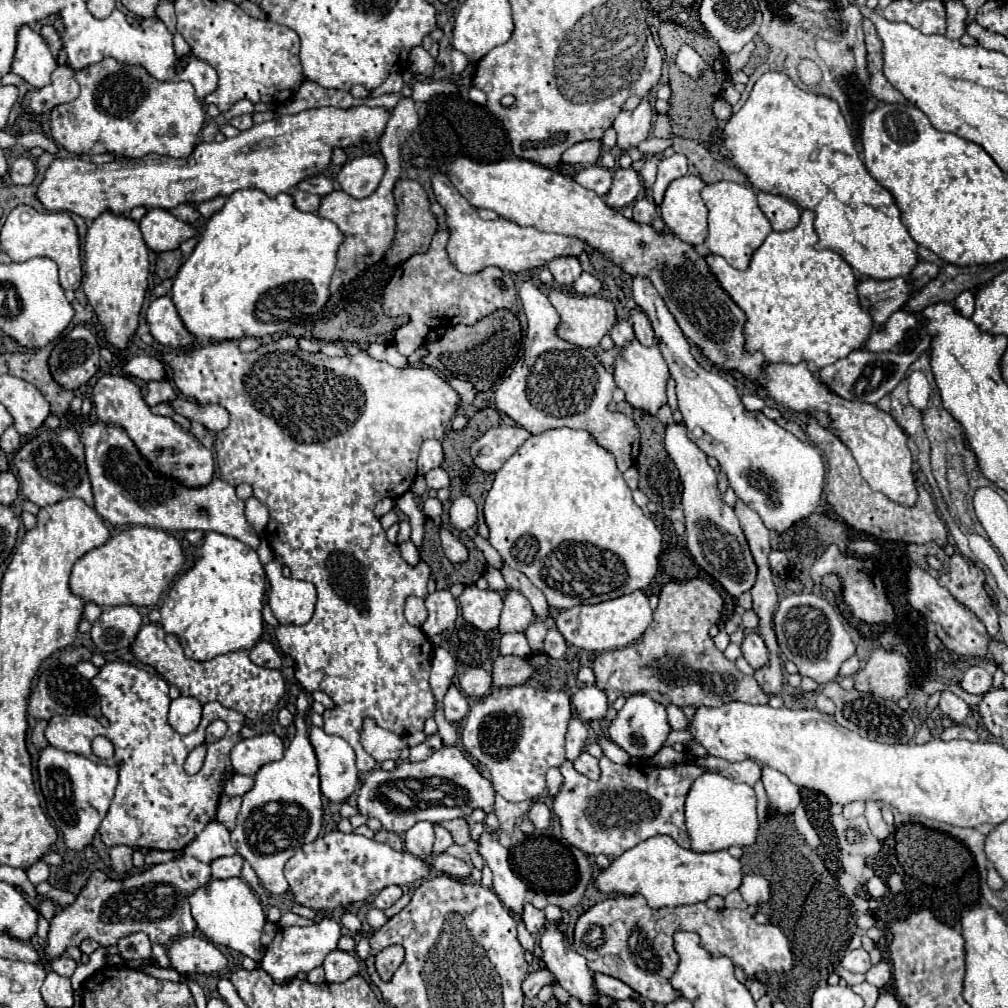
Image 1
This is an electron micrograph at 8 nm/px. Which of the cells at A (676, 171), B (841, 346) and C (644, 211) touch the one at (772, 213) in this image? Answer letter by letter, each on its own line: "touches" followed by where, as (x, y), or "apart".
A: apart
B: touches (790, 229)
C: apart

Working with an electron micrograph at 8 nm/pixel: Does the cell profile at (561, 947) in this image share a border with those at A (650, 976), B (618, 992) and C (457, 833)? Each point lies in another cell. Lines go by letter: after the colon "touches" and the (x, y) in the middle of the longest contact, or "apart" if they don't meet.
A: touches (583, 957)
B: touches (595, 984)
C: apart

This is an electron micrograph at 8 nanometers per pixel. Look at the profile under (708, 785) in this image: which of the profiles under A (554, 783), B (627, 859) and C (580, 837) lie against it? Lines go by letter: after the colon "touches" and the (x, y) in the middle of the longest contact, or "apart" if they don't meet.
A: apart
B: touches (707, 852)
C: touches (684, 809)

